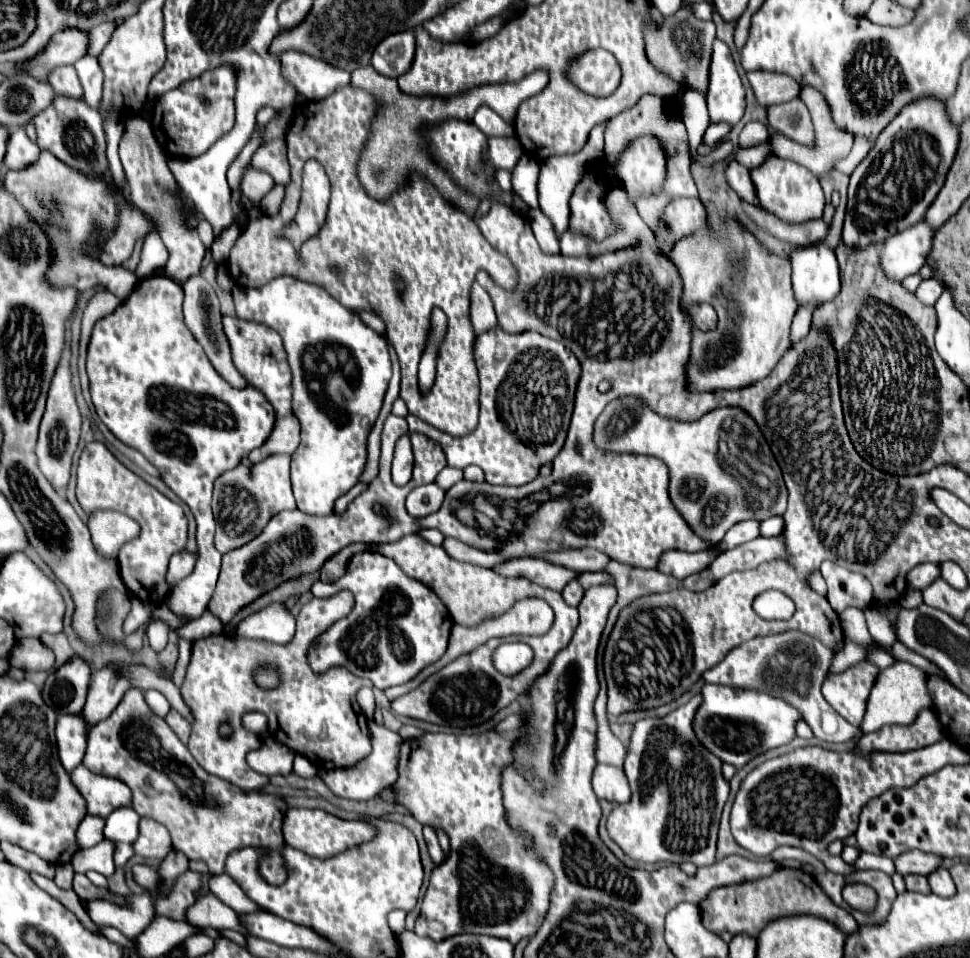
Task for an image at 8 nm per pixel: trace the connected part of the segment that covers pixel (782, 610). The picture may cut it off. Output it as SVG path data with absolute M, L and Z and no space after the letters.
M766 590L754 600L754 610L766 620L788 620L792 616L792 600L778 590Z

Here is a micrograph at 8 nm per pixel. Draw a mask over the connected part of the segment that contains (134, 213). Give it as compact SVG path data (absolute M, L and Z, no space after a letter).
M122 202L118 230L104 244L102 254L100 254L102 264L106 264L106 266L120 266L132 254L136 238L144 238L148 234L148 230L152 230L152 224L146 220L146 216L138 208L126 206Z

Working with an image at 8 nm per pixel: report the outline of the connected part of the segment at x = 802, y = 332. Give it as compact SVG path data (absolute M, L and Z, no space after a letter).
M814 304L810 306L800 306L796 316L794 316L794 322L792 322L792 328L790 328L790 342L796 344L800 340L804 340L804 336L808 334L810 330L810 318L812 318L812 312L814 312Z

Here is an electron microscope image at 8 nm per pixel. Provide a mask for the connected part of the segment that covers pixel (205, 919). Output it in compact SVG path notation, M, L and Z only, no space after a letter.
M208 894L200 898L196 904L192 904L186 910L186 922L200 926L200 928L230 928L238 930L240 934L248 934L244 928L240 928L240 920L236 920L236 912L222 904L214 894Z

